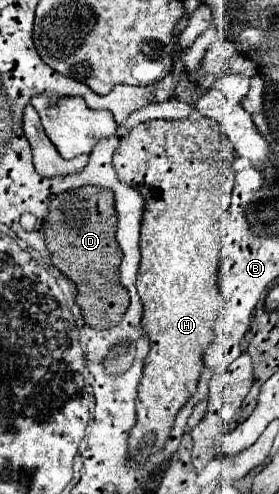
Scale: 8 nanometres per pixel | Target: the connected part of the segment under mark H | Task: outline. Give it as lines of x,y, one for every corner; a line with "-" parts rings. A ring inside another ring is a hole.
209,119
141,123
131,129
113,155
119,181
133,185
145,199
137,291
143,303
141,331
151,349
143,361
137,421
127,441
127,461
137,467
165,447
175,415
197,391
199,375
205,369
203,353
213,343
215,317
223,305
217,271
221,229
229,225
233,157
229,139

